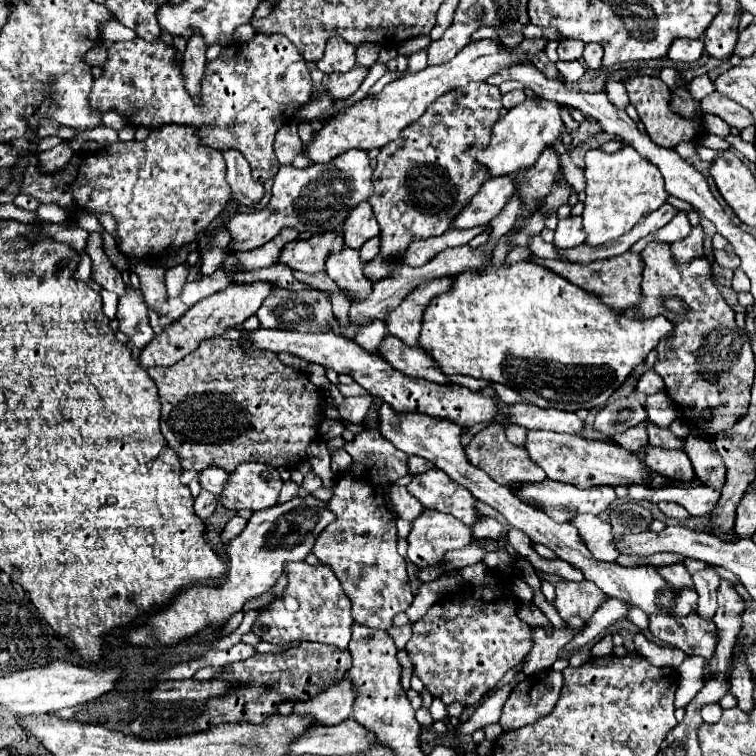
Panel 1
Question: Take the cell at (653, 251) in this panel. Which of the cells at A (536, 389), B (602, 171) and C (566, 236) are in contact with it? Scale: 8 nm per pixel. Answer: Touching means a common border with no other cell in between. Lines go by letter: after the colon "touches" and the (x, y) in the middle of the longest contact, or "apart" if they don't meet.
A: touches (652, 316)
B: apart
C: apart

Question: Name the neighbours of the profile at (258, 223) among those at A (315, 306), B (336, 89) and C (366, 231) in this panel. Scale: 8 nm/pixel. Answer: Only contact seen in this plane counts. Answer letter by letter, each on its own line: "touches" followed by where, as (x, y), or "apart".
A: apart
B: apart
C: touches (351, 212)

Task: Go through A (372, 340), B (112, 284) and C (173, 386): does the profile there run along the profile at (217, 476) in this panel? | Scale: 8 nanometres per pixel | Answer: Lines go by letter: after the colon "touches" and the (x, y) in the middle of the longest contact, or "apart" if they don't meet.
A: apart
B: apart
C: touches (215, 466)

